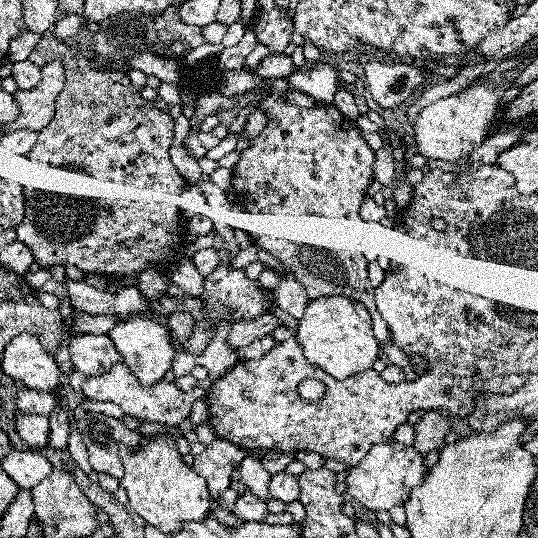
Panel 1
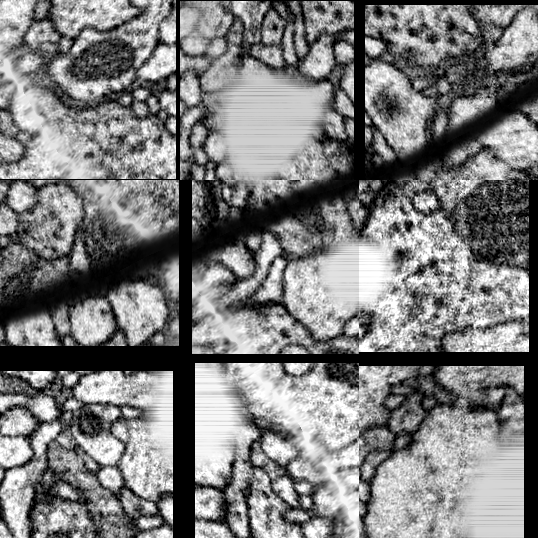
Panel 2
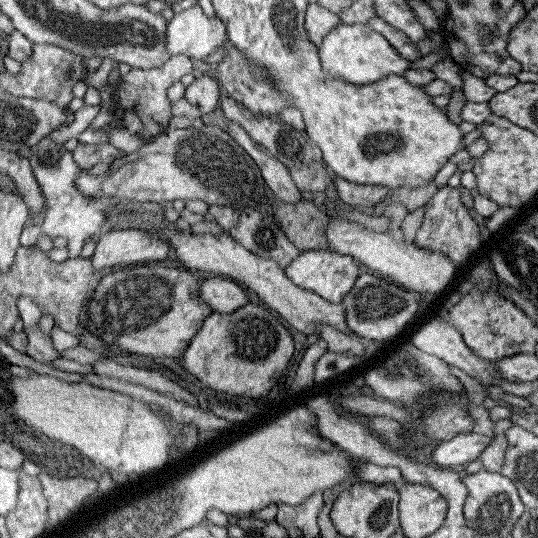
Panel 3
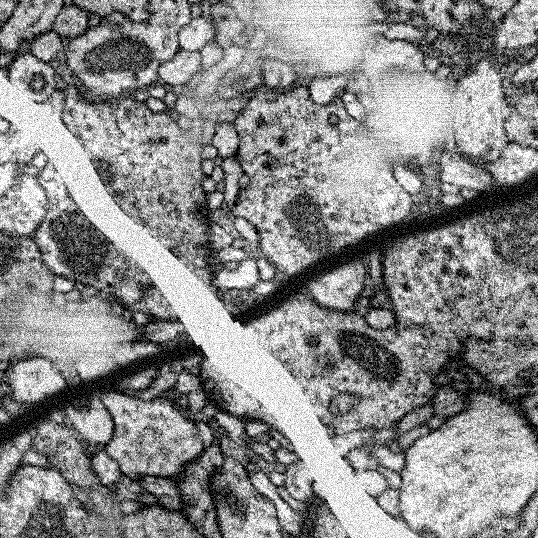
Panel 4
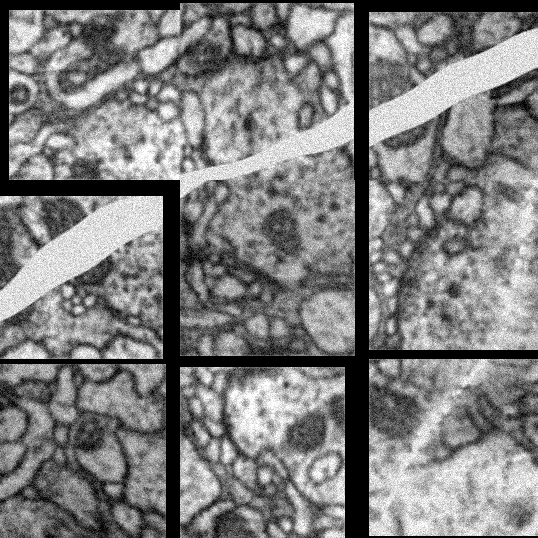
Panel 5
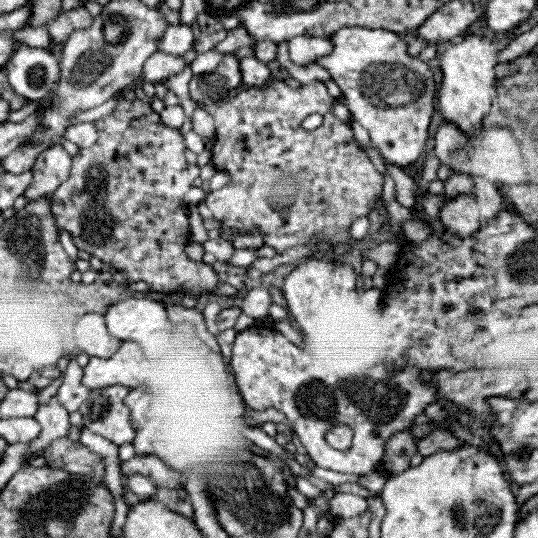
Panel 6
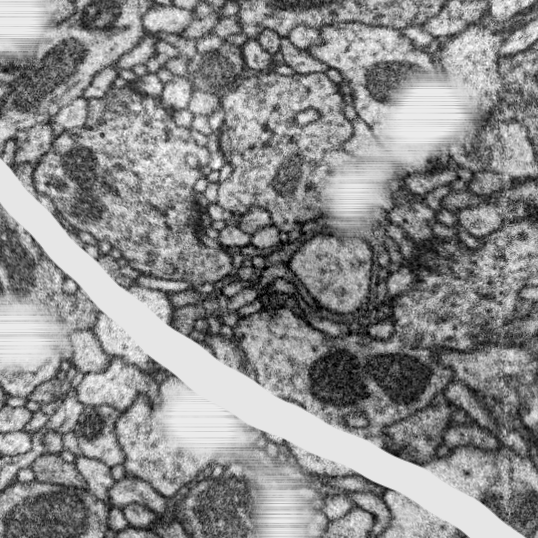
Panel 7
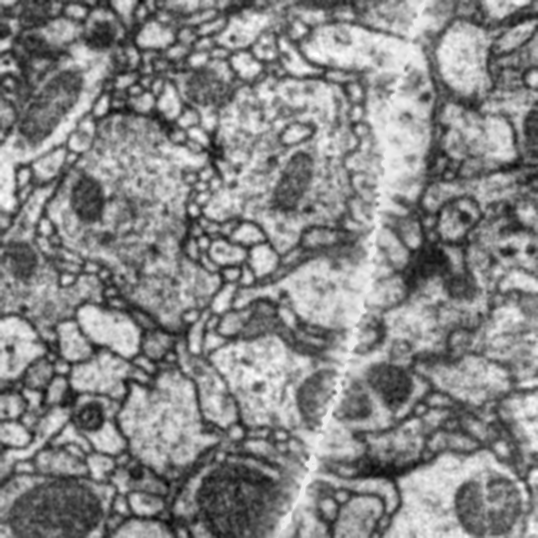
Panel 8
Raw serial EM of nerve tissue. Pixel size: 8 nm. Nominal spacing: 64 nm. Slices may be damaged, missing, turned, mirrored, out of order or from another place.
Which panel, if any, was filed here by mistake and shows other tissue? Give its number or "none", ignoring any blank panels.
3

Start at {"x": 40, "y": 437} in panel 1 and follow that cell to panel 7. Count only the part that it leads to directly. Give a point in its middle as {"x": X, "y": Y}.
{"x": 10, "y": 419}

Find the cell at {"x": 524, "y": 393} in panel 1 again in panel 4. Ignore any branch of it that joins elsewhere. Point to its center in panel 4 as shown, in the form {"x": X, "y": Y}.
{"x": 500, "y": 361}

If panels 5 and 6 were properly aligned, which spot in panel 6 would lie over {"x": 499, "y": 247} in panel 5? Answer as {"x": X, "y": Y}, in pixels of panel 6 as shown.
{"x": 494, "y": 250}

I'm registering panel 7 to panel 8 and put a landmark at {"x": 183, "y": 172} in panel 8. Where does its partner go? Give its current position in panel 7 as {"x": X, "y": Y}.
{"x": 190, "y": 161}

